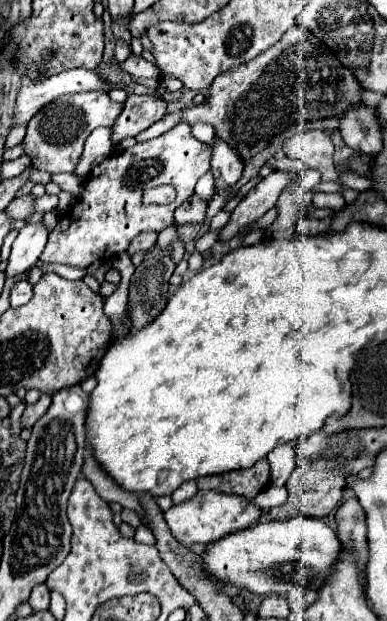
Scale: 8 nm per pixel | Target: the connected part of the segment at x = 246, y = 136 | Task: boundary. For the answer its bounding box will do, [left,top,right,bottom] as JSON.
[135,25,363,161]

